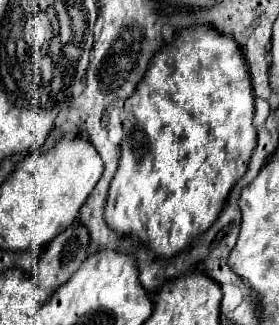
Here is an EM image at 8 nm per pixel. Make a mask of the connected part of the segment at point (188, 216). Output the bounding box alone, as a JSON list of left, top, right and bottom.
[106,25,256,257]

